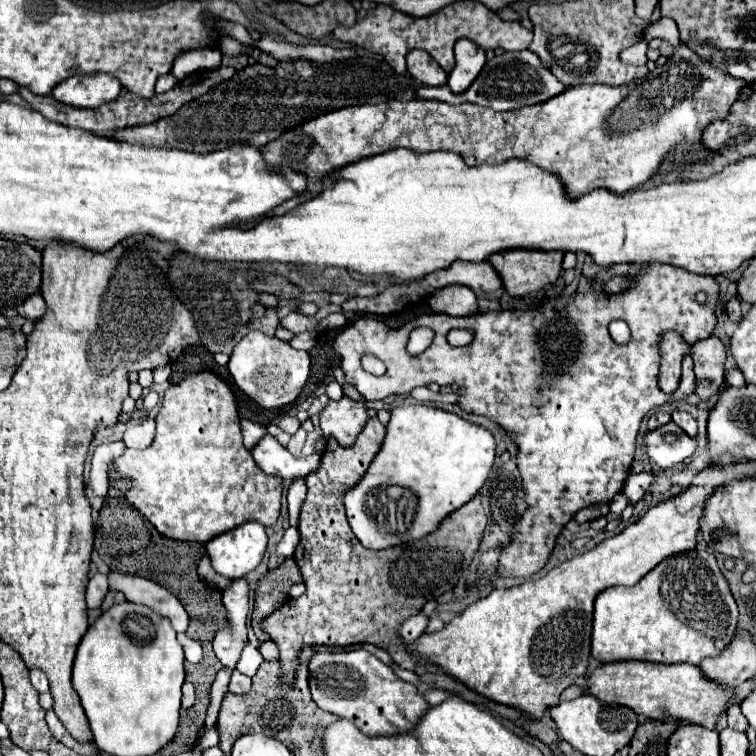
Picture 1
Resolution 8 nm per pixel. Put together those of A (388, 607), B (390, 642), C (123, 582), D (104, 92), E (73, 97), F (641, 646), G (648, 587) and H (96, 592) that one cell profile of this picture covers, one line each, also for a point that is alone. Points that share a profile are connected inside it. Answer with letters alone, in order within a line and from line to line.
A B
C
D E
F G
H

